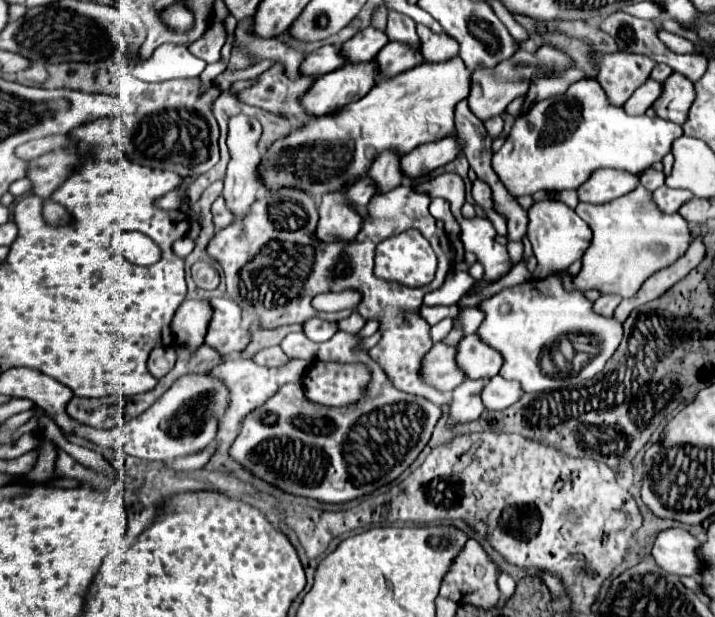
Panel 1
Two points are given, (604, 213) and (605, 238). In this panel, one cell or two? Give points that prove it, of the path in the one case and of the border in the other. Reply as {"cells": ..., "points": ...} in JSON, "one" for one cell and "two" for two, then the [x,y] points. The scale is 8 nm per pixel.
{"cells":"one","points":[[601,226]]}

